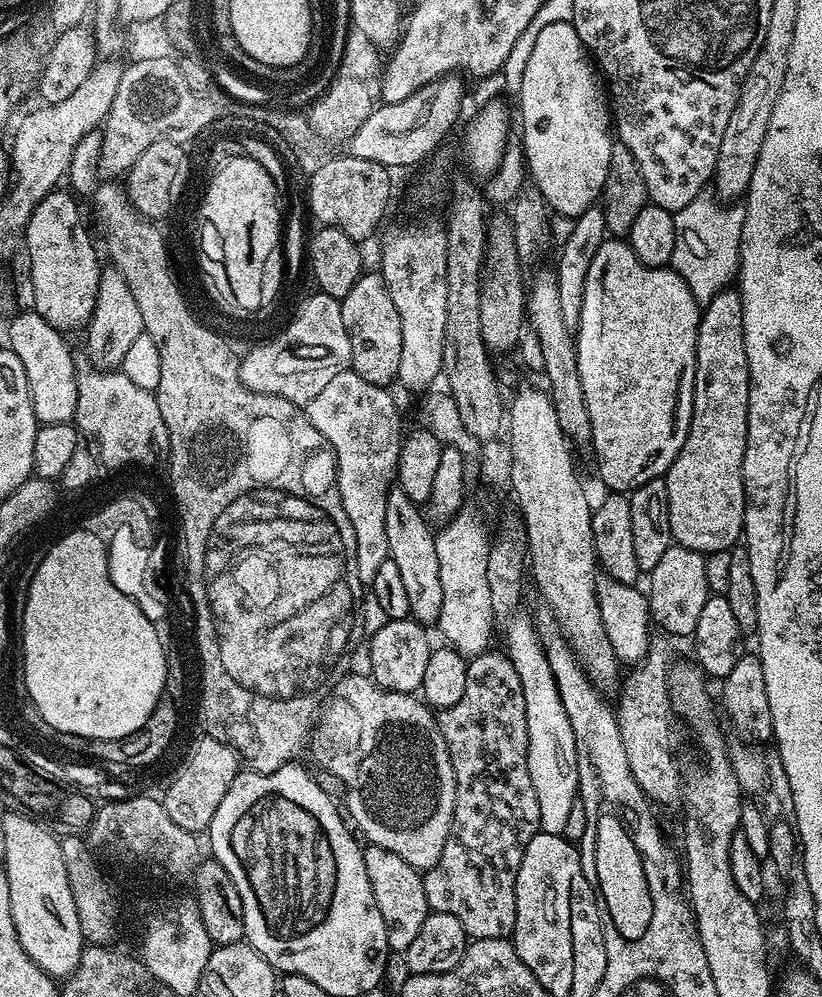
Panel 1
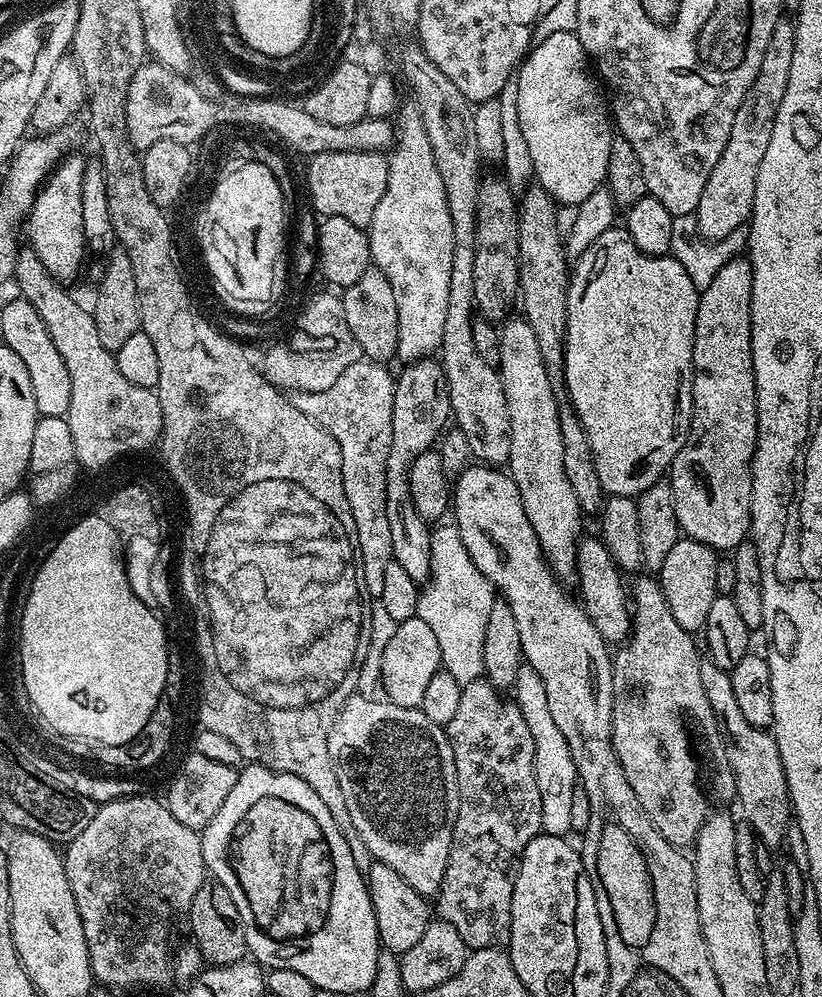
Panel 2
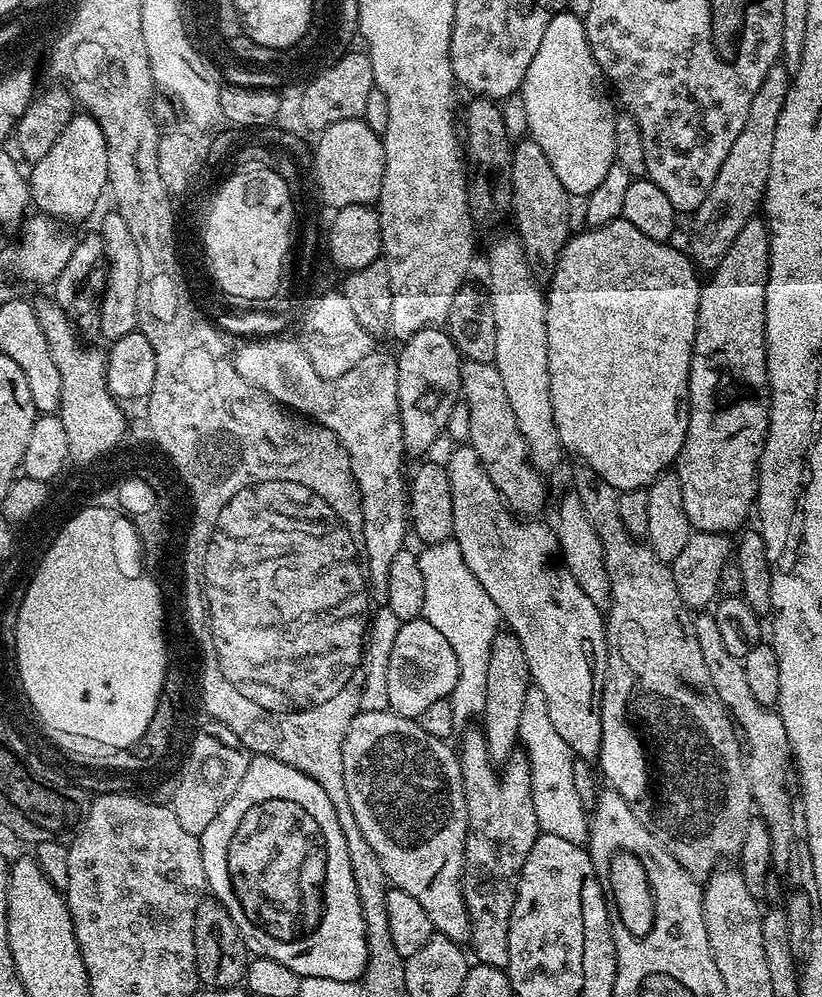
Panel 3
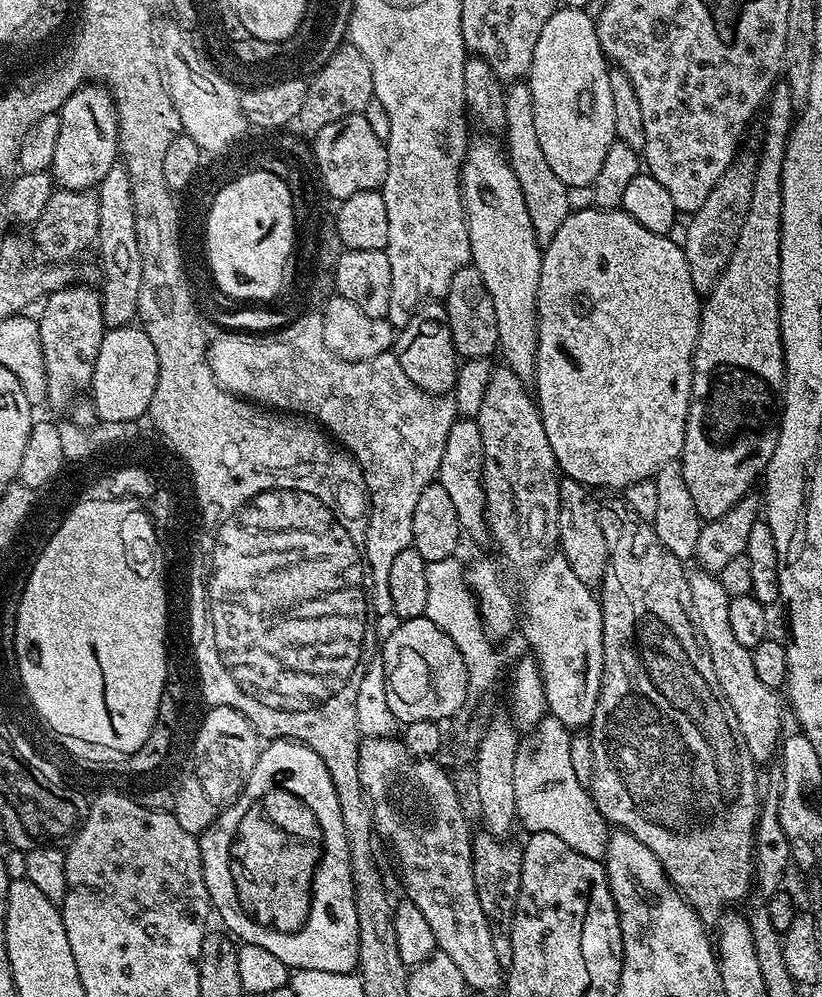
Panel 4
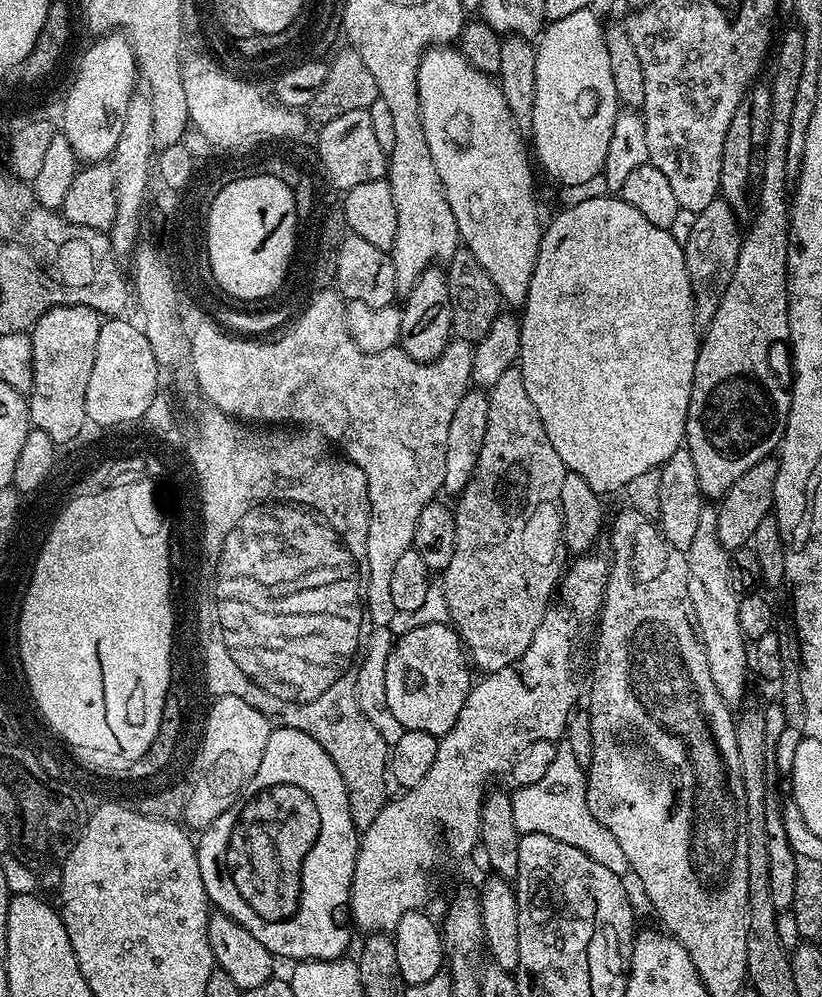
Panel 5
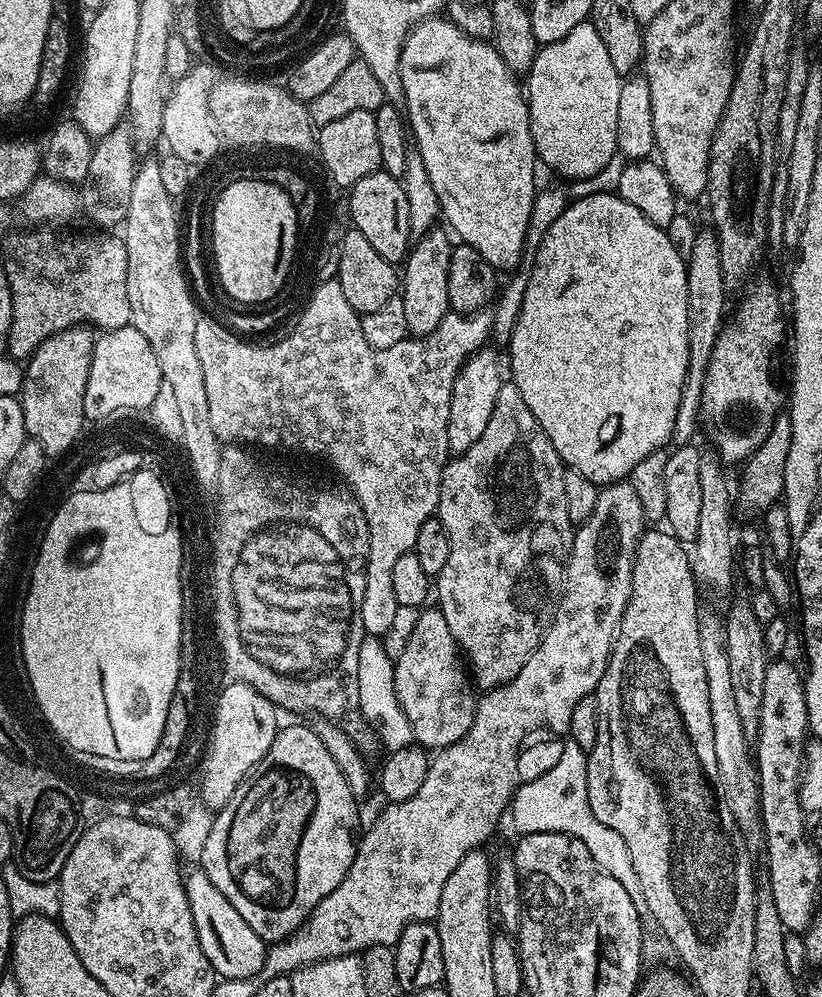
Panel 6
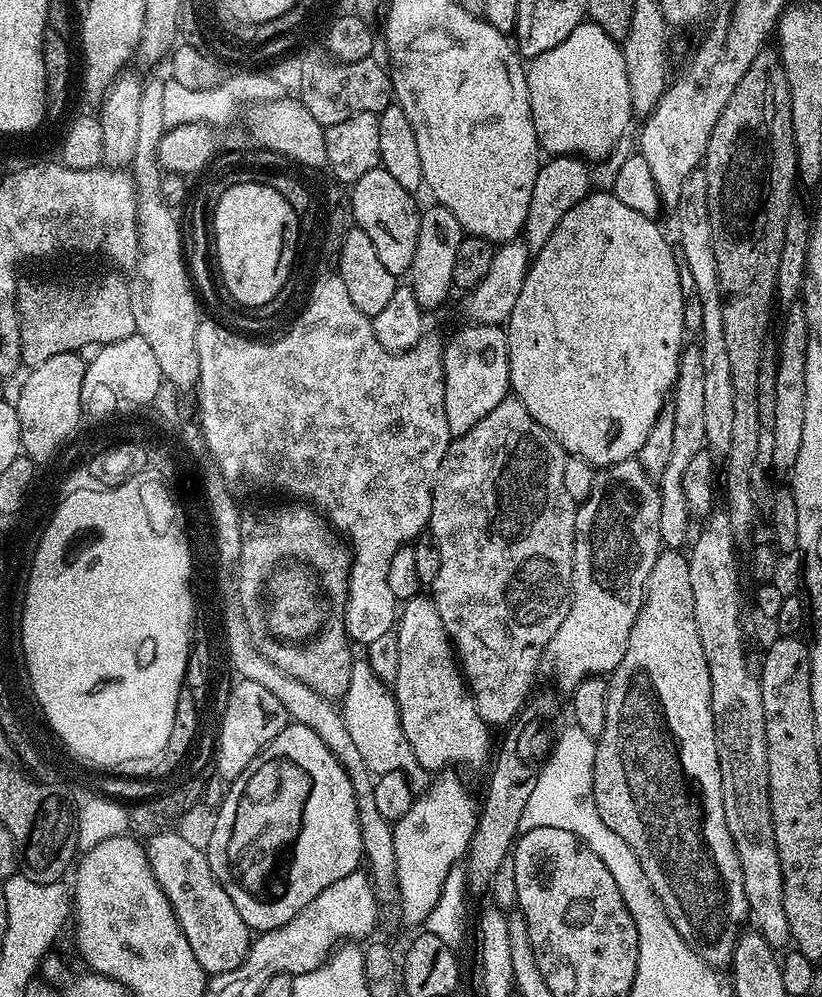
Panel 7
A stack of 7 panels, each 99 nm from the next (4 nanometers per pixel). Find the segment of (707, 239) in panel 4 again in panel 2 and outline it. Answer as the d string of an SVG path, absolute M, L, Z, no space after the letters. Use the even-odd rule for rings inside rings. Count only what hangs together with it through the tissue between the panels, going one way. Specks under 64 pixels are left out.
M788 18L780 19L774 34L770 34L766 54L762 54L762 66L758 66L758 74L754 74L754 82L750 82L750 90L746 90L746 98L742 98L738 114L734 114L734 126L730 126L726 150L722 150L722 158L718 158L718 163L714 165L710 182L706 182L706 190L702 190L702 198L696 207L694 223L705 237L728 236L735 228L749 223L754 186L758 182L758 166L762 166L766 146L770 146L774 118L778 114L778 106L782 106L786 82L790 82L790 62L794 62L795 41L795 23Z

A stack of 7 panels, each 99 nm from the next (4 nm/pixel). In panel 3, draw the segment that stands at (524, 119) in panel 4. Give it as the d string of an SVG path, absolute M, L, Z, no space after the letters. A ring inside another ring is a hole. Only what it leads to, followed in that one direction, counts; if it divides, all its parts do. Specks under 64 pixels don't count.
M531 138L515 141L512 149L510 182L512 183L510 212L513 217L516 215L514 232L524 247L526 262L532 267L533 273L551 273L573 231L570 226L569 194L566 186L558 182L558 174L554 174L554 166L550 166L542 146L538 146L538 142L534 142Z

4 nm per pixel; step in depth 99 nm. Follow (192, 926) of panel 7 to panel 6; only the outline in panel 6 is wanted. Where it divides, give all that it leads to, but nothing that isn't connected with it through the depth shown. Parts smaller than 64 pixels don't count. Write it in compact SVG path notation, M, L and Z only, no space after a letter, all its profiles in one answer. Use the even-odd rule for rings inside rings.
M199 866L193 868L192 873L184 876L184 889L190 902L190 914L194 918L194 930L198 934L202 954L206 954L217 977L233 980L259 976L264 968L266 942L257 932L250 930L250 922L246 922L246 918L242 918L242 914L230 906L226 894L222 894L222 890L210 882L204 869Z

